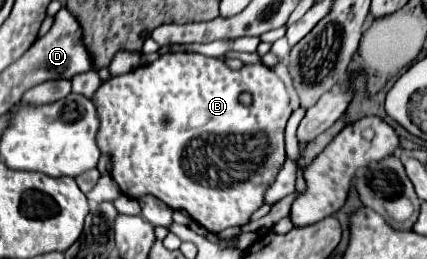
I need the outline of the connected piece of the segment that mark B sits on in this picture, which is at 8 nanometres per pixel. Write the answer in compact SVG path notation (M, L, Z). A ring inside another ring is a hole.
M165 53L149 65L105 81L93 101L101 119L97 143L103 153L111 155L111 175L121 191L135 199L155 195L171 209L187 211L211 233L247 225L285 163L285 125L291 103L283 81L263 65L243 65L235 71L221 59L197 53ZM243 91L251 95L251 105L239 103Z

